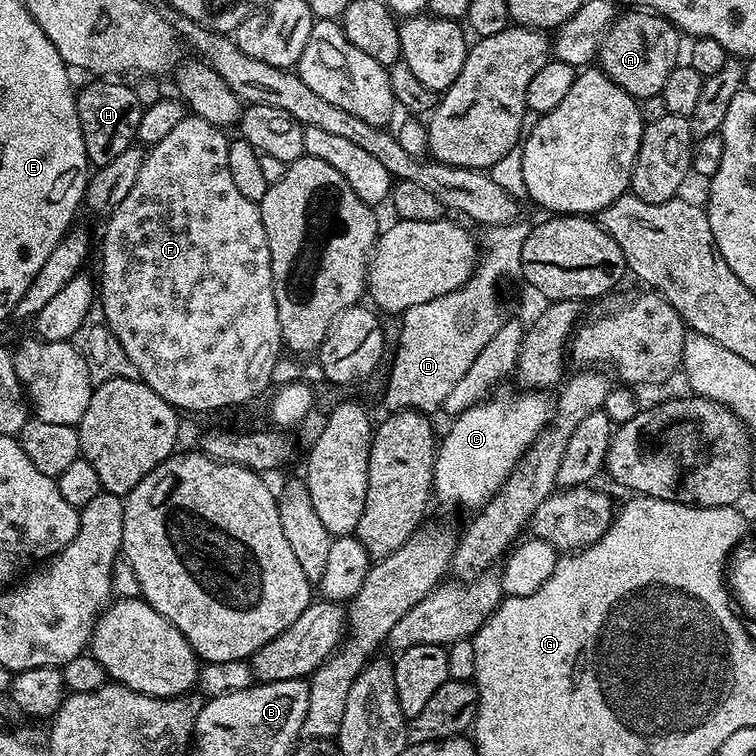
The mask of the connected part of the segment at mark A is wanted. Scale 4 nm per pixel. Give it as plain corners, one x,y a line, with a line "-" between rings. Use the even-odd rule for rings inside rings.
628,10
625,16
623,13
617,15
613,20
612,28
606,34
600,47
598,67
615,84
622,86
622,90
626,90
626,94
630,94
638,102
651,96
659,96
666,86
666,78
670,78
670,74
677,68
678,61
681,59
680,40
682,41
681,33
663,16
657,16
655,12
647,10

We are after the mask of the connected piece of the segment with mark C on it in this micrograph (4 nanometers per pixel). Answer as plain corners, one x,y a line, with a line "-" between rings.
497,387
492,395
455,417
437,445
433,493
444,504
478,510
499,491
538,434
551,423
555,401
545,391

